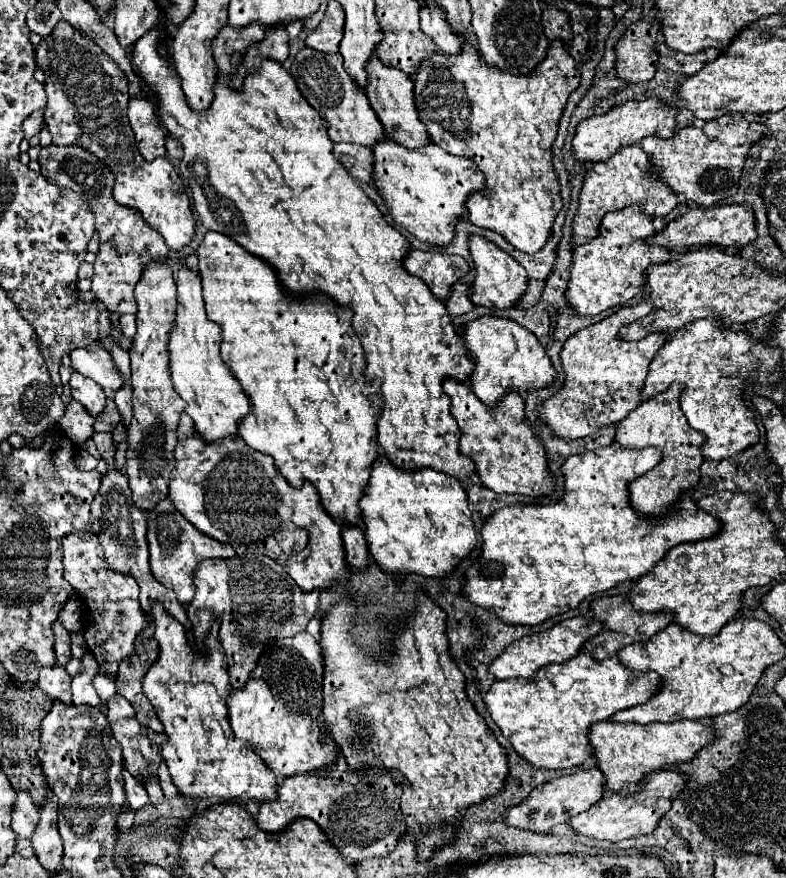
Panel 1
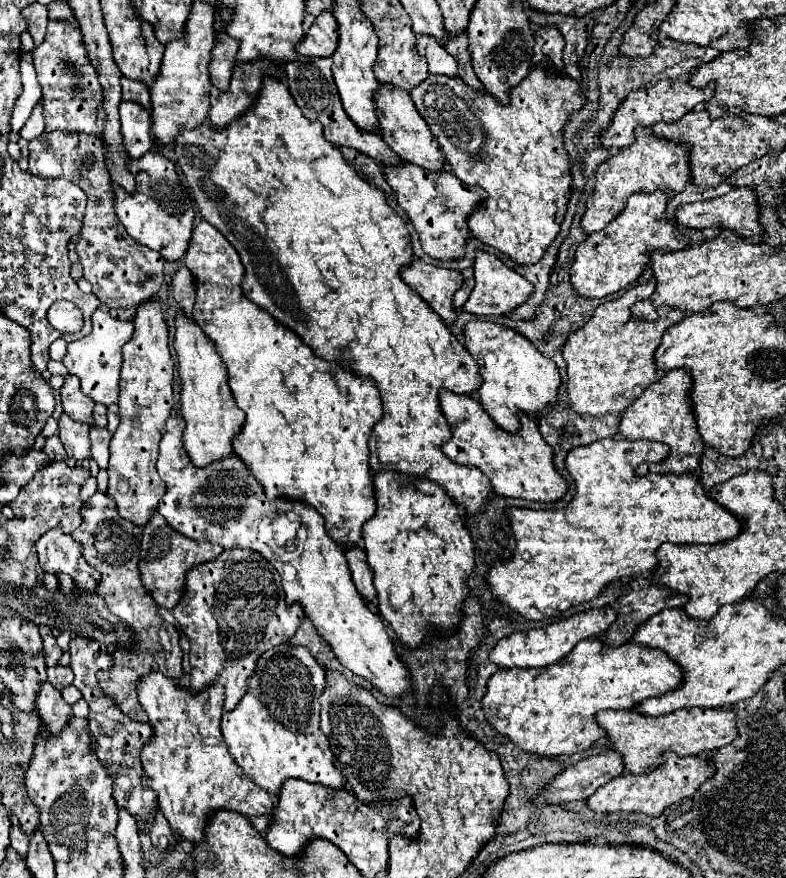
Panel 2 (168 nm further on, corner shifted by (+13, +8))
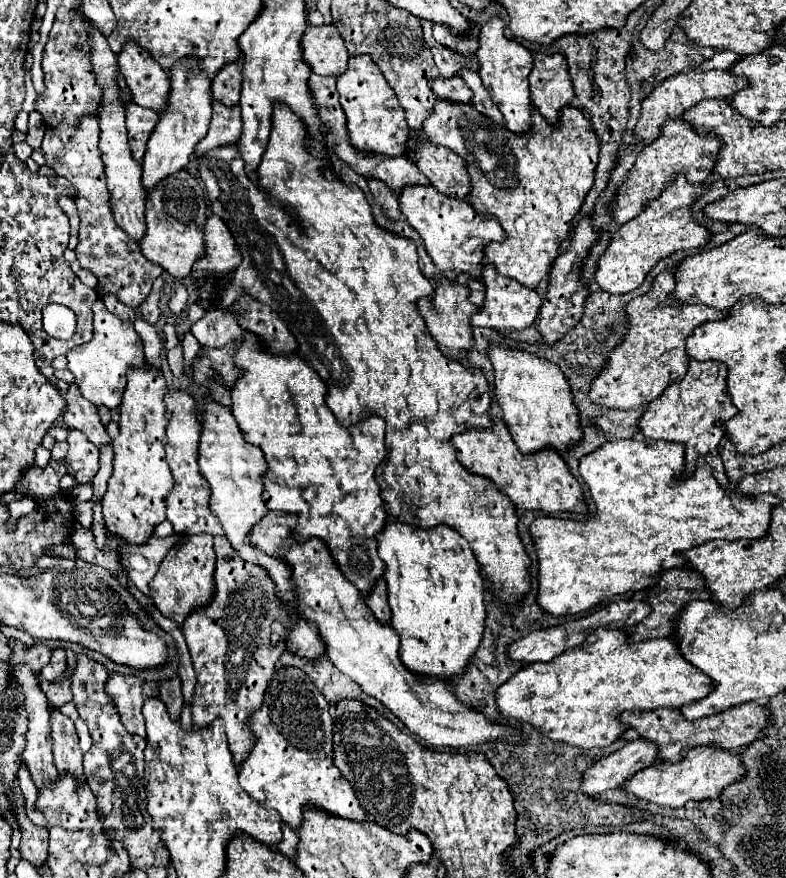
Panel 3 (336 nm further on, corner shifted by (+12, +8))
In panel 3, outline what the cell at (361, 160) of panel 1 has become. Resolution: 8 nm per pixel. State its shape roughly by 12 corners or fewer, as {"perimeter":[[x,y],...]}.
{"perimeter":[[369,178],[375,202],[393,220],[401,216],[395,190],[383,180]]}

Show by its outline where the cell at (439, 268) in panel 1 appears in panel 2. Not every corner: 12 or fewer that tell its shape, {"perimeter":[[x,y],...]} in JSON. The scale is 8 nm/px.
{"perimeter":[[414,258],[400,276],[454,326],[460,272]]}

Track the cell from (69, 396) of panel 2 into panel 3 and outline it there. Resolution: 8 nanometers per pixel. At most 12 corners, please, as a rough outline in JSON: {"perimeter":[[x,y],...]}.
{"perimeter":[[77,384],[65,394],[63,420],[95,446],[111,442],[97,406]]}

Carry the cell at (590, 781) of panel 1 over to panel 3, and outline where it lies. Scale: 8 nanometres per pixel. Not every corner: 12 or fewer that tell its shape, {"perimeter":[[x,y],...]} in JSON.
{"perimeter":[[627,742],[585,770],[581,792],[619,788],[657,760],[651,742]]}

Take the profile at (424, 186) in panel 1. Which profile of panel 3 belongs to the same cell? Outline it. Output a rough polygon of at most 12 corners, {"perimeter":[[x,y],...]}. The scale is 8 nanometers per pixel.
{"perimeter":[[413,184],[401,214],[439,270],[481,280],[483,248],[505,240],[495,216]]}

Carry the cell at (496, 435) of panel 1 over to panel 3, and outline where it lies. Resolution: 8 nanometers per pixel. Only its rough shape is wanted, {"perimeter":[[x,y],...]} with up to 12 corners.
{"perimeter":[[503,420],[451,444],[521,510],[587,512],[559,452],[523,454]]}

